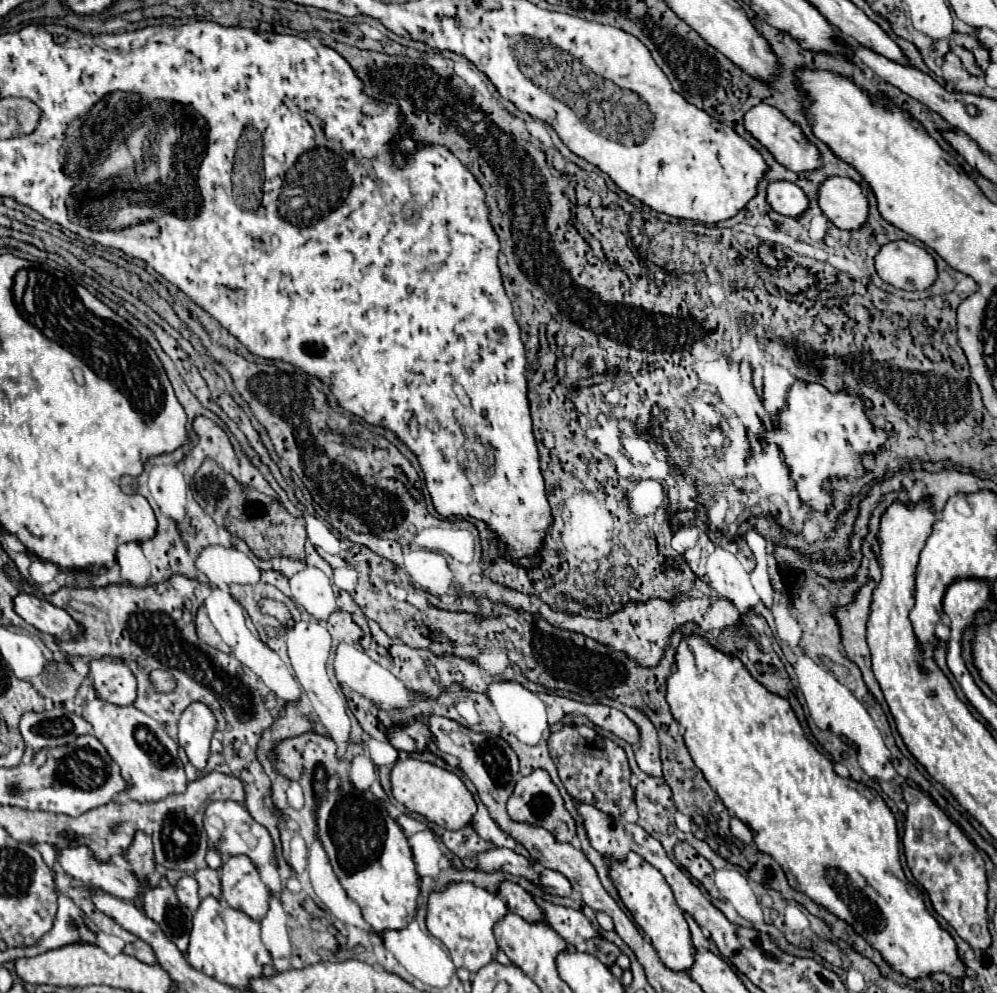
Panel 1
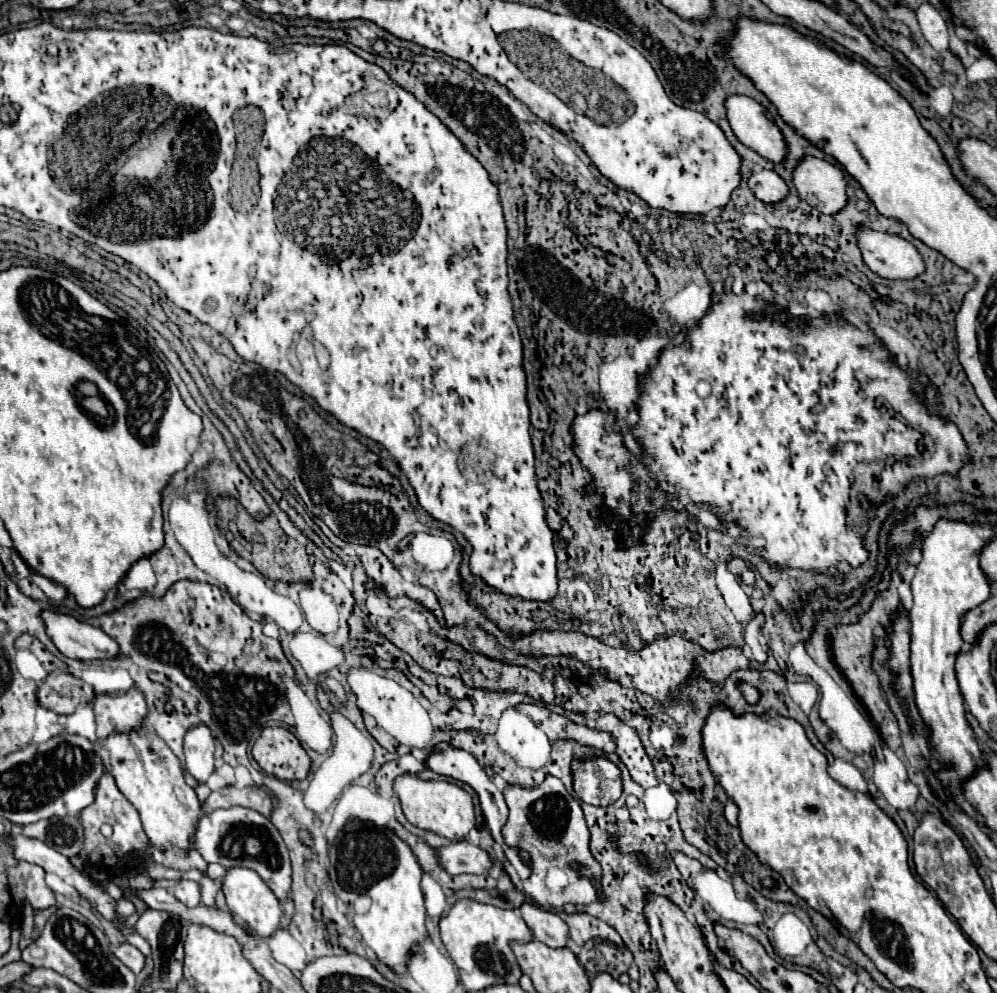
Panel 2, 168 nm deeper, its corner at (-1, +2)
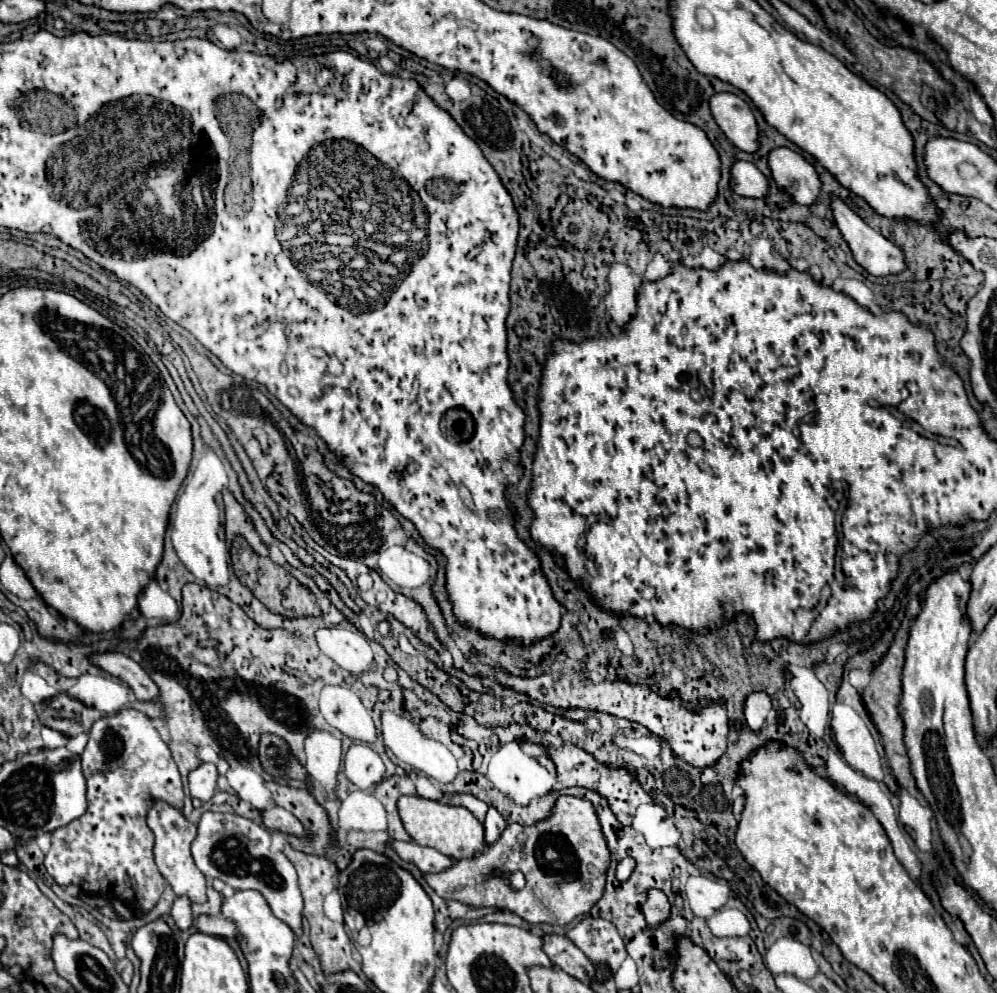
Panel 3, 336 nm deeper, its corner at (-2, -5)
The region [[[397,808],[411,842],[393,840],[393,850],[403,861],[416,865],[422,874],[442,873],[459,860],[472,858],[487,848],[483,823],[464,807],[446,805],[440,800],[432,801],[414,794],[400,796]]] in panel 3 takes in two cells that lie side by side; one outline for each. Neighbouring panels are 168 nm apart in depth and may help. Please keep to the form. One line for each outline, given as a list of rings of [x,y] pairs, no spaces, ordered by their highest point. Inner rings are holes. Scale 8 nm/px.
[[[414,794],[400,796],[397,808],[411,842],[432,847],[440,851],[441,854],[458,860],[472,858],[474,854],[487,848],[483,823],[464,807],[446,805],[440,800],[432,801]]]
[[[393,840],[393,850],[405,862],[413,863],[422,874],[442,873],[447,871],[458,863],[458,859],[451,858],[448,855],[441,854],[440,851],[432,848],[418,845],[414,842],[404,842]]]

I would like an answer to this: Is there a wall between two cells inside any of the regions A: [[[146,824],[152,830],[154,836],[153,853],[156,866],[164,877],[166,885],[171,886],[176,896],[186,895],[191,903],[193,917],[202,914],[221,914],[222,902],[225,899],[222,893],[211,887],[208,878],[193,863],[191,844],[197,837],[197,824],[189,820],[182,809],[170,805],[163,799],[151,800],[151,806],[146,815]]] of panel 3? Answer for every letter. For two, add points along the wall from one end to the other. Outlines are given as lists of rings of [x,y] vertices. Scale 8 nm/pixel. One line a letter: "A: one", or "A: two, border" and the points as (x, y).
A: two, border (209, 882), (206, 885), (206, 900), (203, 902), (192, 902)

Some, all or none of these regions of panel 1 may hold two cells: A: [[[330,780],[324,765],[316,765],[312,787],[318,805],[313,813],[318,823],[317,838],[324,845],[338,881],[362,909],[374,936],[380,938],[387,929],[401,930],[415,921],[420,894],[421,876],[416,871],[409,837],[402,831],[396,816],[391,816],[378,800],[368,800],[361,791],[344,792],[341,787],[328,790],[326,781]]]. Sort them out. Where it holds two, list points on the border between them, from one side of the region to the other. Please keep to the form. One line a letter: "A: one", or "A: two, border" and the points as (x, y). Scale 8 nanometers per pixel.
A: one

